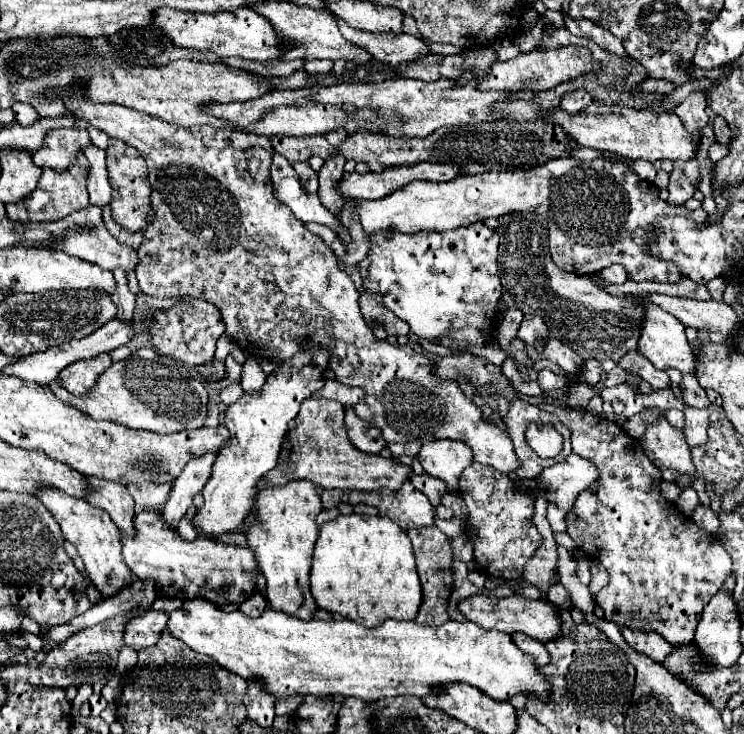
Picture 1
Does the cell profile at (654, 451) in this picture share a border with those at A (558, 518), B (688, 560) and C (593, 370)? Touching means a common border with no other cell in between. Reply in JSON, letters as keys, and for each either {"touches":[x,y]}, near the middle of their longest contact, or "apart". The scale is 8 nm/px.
{"A":"apart","B":{"touches":[650,459]},"C":"apart"}

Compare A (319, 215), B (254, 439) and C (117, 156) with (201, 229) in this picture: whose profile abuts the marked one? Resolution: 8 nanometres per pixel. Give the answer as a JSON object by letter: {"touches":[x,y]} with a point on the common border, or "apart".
{"A":{"touches":[277,197]},"B":{"touches":[314,345]},"C":{"touches":[145,164]}}

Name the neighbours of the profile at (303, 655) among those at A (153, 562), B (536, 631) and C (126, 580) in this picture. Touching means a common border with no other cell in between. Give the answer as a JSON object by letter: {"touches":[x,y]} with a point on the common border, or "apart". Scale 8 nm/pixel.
{"A":{"touches":[204,598]},"B":{"touches":[488,629]},"C":"apart"}

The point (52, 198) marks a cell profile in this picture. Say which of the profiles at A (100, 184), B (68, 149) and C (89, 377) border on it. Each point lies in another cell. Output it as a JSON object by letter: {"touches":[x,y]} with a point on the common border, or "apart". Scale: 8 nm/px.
{"A":{"touches":[86,175]},"B":{"touches":[63,169]},"C":"apart"}

